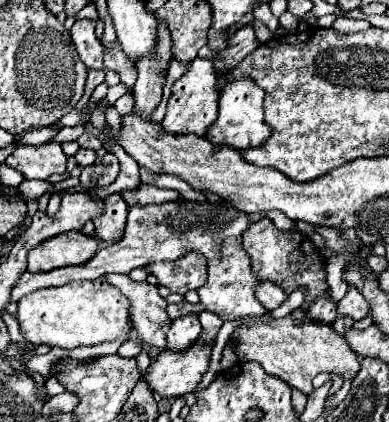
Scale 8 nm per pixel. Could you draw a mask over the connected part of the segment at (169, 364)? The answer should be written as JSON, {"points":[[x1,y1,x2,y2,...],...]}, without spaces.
{"points":[[202,340,186,352,164,350,158,354,156,362,144,370,142,380,160,398,180,398,194,392,202,380,210,362,210,352,212,348,204,346]]}

